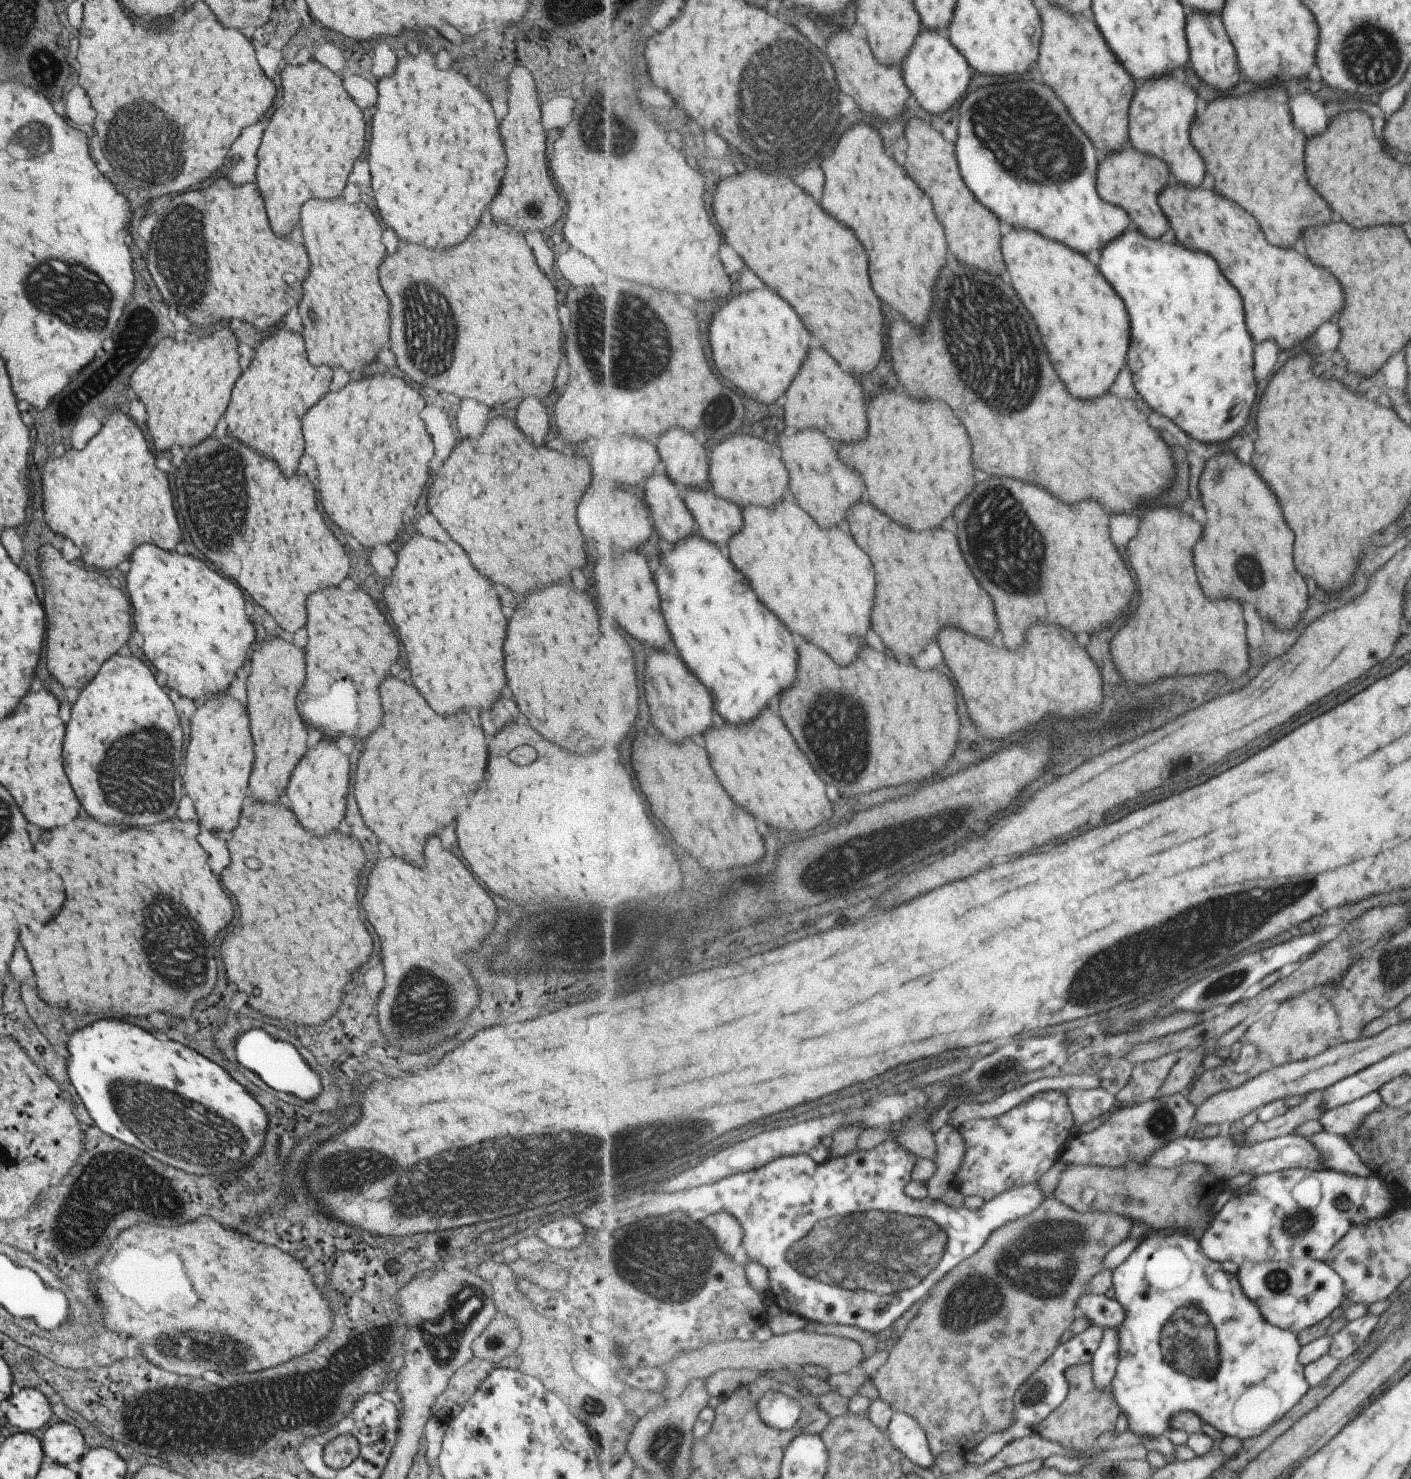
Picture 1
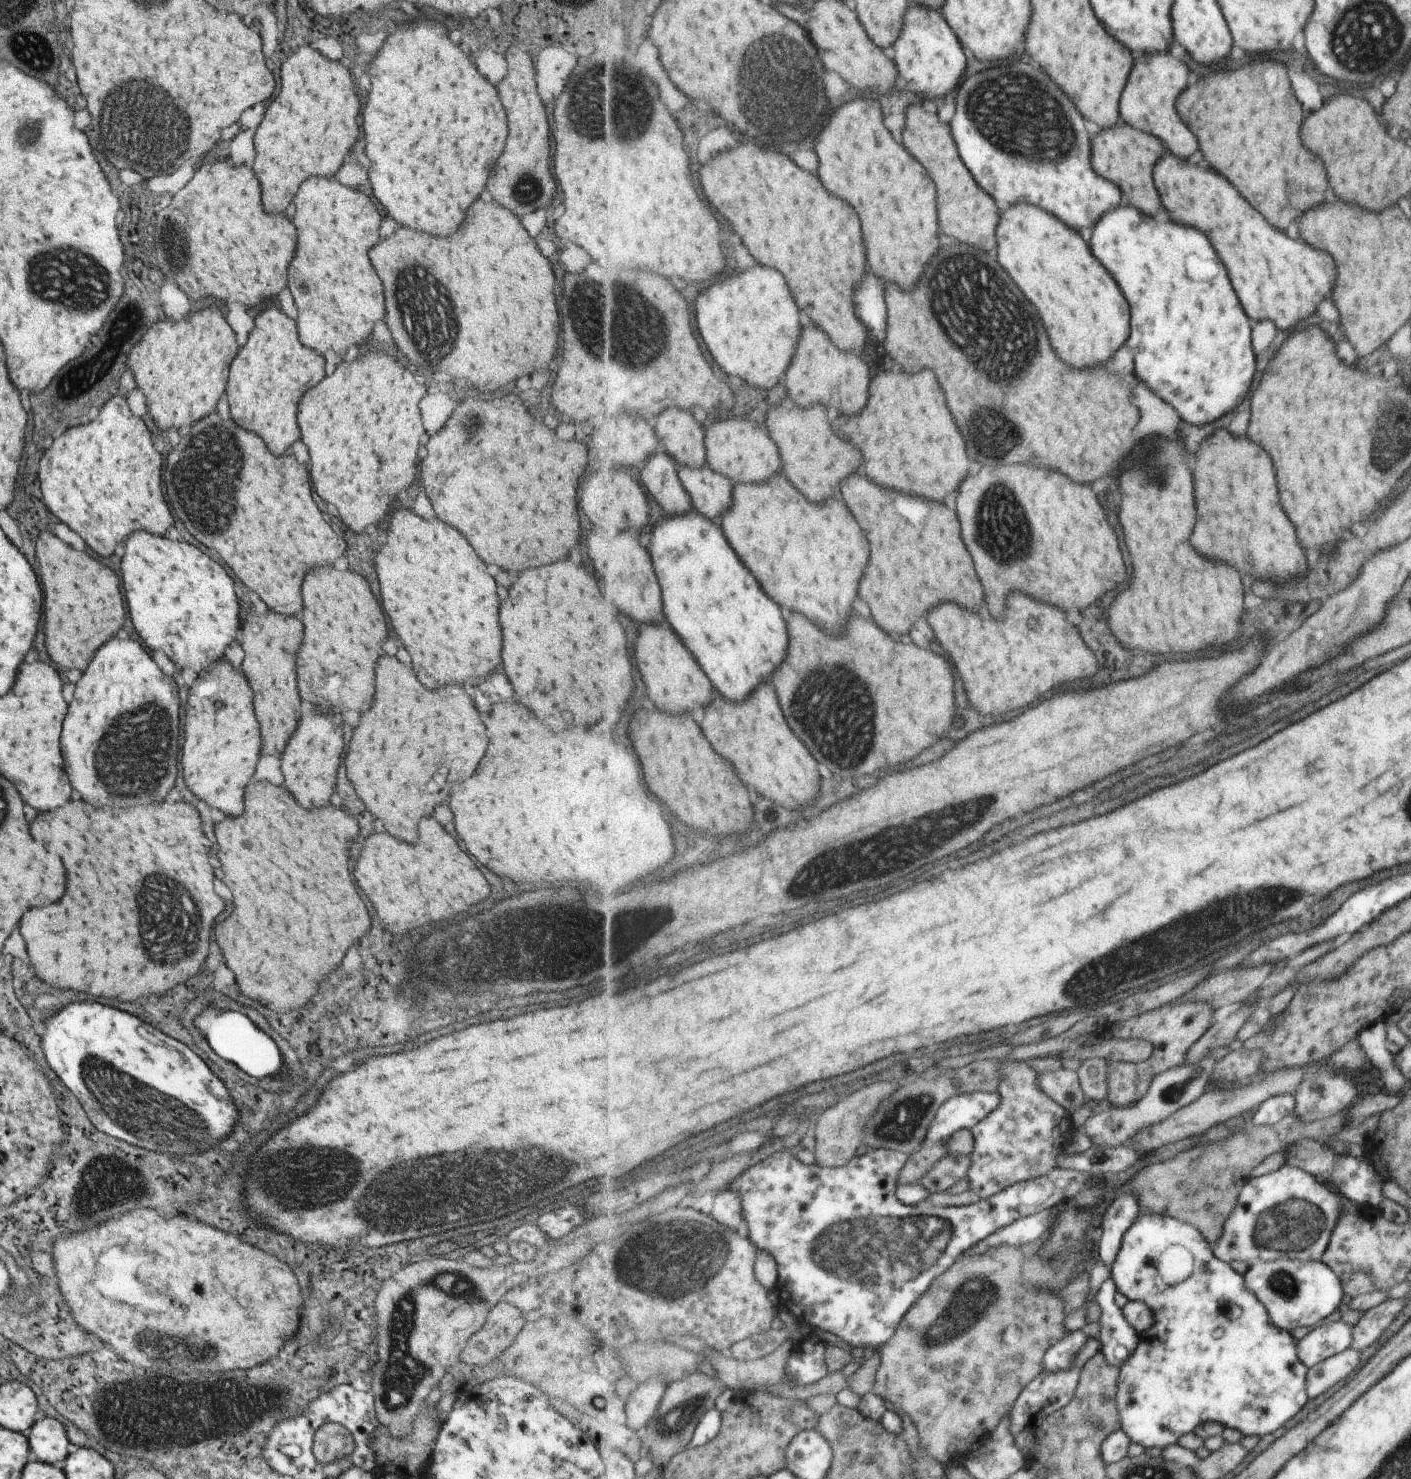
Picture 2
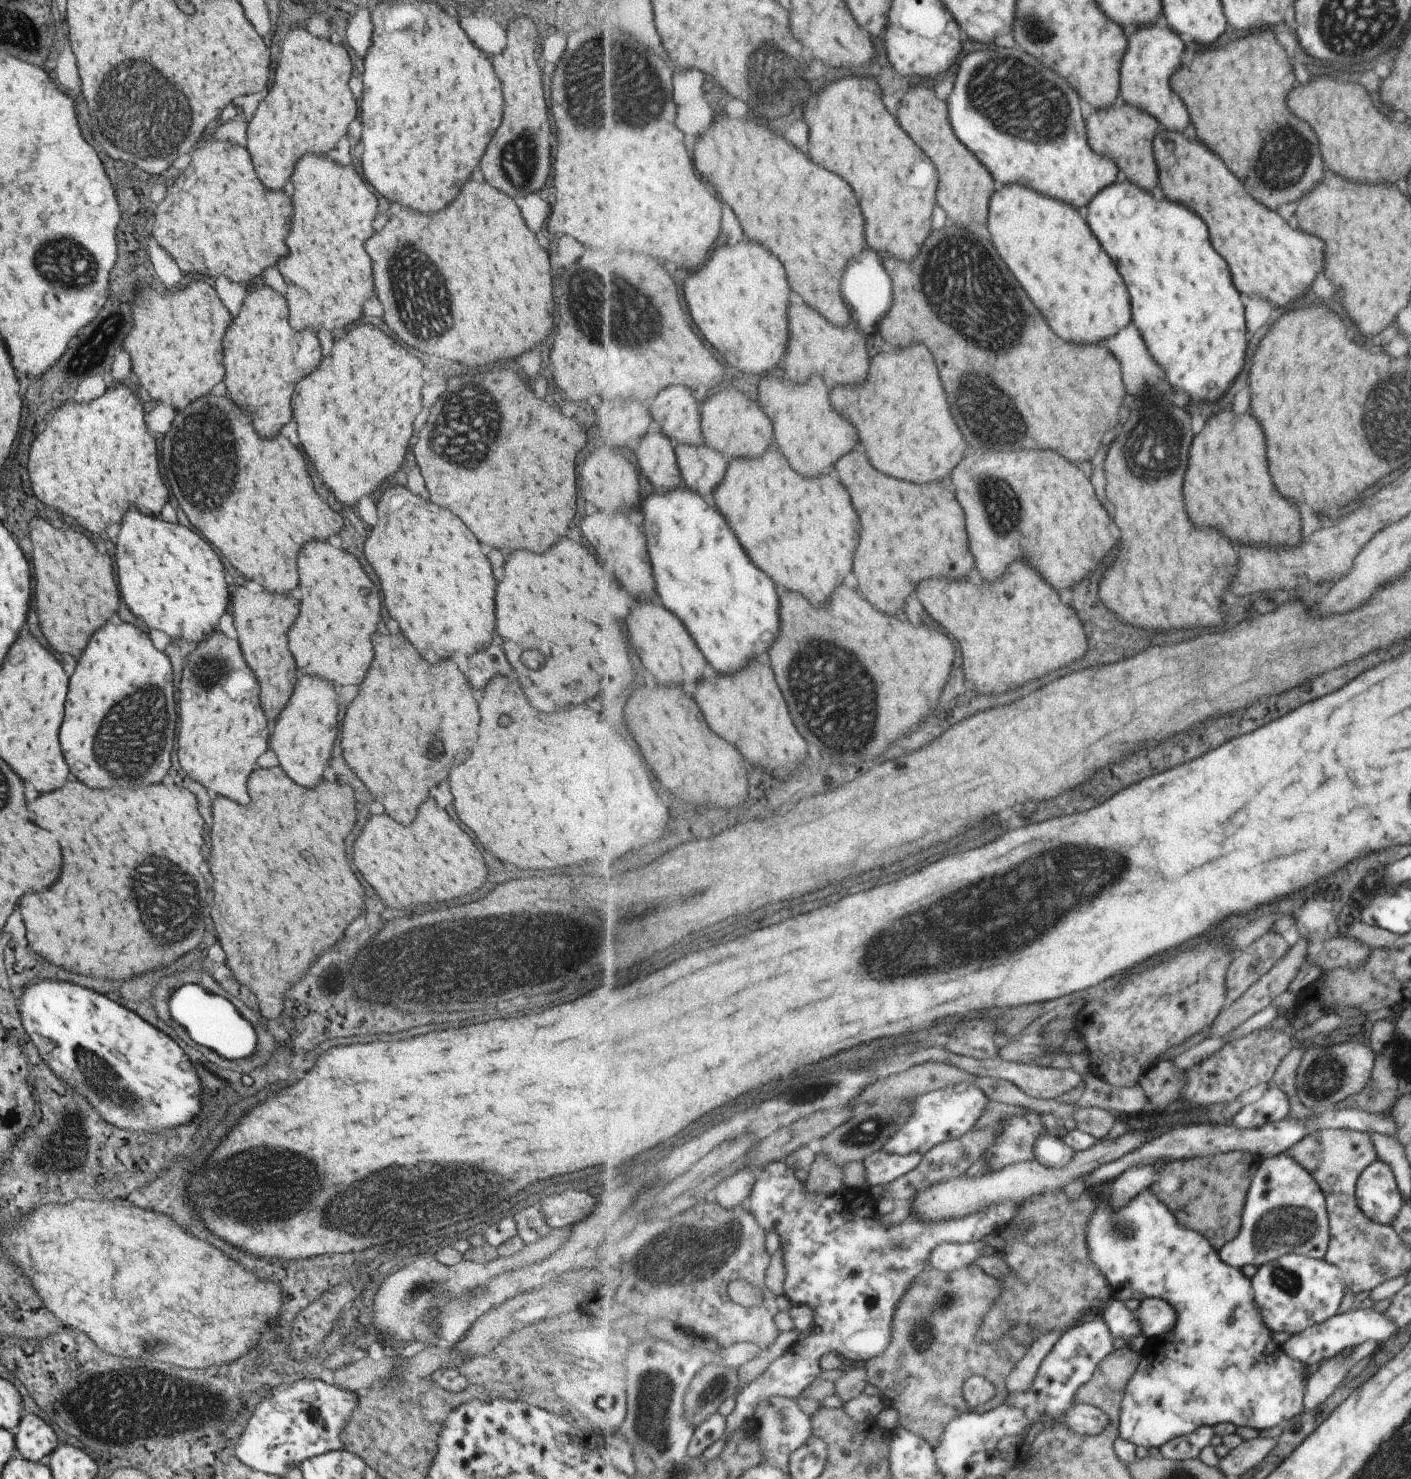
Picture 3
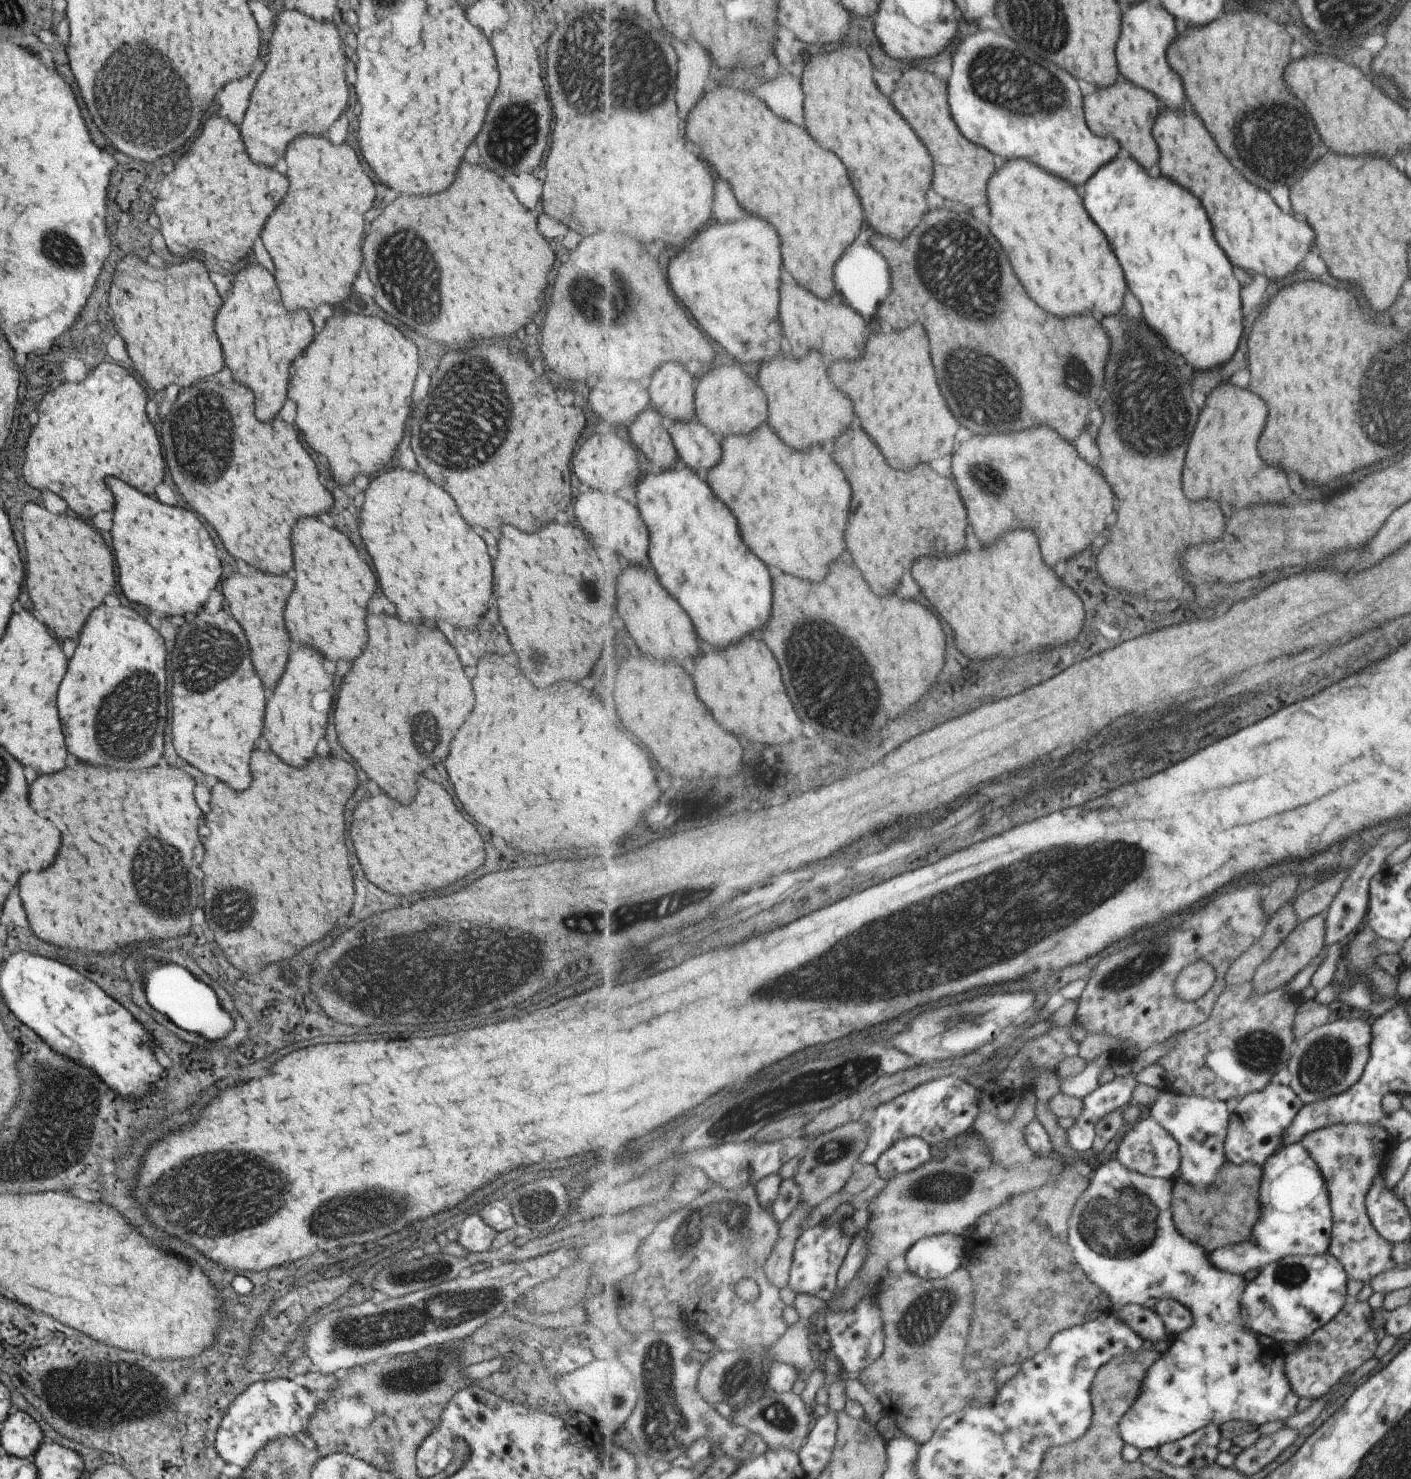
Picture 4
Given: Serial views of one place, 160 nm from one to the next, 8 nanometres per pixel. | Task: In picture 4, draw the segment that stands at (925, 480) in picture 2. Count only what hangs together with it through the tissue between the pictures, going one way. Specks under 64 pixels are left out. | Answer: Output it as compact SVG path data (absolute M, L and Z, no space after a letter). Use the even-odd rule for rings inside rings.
M913 326L893 334L873 334L871 338L867 342L865 366L861 360L853 364L839 362L839 366L833 368L831 376L835 384L851 400L855 400L855 412L859 414L861 424L867 428L867 432L871 432L871 436L875 436L875 442L879 444L879 448L883 448L883 454L887 456L887 462L897 470L913 470L921 462L933 462L937 458L953 454L955 438L961 424L949 410L947 400L939 388L935 366L931 362L929 336L923 330L923 326Z

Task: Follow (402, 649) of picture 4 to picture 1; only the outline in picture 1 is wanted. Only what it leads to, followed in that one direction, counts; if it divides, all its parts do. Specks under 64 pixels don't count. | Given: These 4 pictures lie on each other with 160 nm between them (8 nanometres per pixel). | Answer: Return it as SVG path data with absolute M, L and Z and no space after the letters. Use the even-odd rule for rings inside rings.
M387 678L379 684L381 706L383 706L383 724L373 732L365 750L361 752L355 772L353 796L365 826L377 836L377 840L385 842L389 850L407 860L407 864L415 864L423 868L423 842L427 836L435 834L439 824L447 824L447 820L455 820L455 804L463 804L471 792L475 792L475 784L485 776L485 738L479 728L473 728L467 714L457 714L451 718L439 718L425 700L417 694L415 688L405 686L395 678Z

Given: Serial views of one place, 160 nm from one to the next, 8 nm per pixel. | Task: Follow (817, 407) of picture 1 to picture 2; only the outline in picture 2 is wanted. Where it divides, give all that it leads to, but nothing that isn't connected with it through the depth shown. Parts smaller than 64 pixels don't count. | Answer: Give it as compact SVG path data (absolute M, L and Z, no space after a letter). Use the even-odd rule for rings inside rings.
M809 326L803 332L803 340L797 346L797 351L799 352L797 352L797 356L794 356L793 366L790 366L787 384L791 384L791 396L795 396L795 400L799 400L799 404L803 404L803 408L811 408L811 404L815 404L815 400L823 400L829 404L831 416L835 416L835 420L839 420L841 414L855 416L855 414L863 412L863 408L867 406L869 388L871 388L869 386L871 370L869 370L867 362L861 364L859 356L839 350L835 344L831 344L829 336L825 332L819 334L819 330L815 326Z

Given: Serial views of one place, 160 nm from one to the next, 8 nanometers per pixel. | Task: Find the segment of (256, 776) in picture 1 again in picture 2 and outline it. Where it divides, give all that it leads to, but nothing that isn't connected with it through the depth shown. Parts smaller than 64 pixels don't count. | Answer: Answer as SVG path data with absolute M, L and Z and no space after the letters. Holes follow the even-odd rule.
M271 610L267 612L267 616L257 616L257 614L249 614L245 618L243 624L240 623L238 643L244 654L241 661L241 672L243 676L247 676L249 688L253 692L253 708L255 718L259 722L259 732L261 732L261 740L263 740L263 748L261 754L267 756L275 756L279 758L290 734L296 729L299 718L299 695L295 690L295 652L299 650L299 640L301 640L301 624L293 618L283 618L279 614L273 614Z

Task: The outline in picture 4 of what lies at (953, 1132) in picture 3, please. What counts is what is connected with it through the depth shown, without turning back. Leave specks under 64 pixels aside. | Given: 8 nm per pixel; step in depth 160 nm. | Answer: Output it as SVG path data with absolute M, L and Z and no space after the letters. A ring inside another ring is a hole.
M959 1073L929 1081L899 1095L876 1109L875 1116L867 1122L872 1130L860 1164L876 1165L881 1155L896 1142L909 1137L923 1137L933 1148L960 1136L973 1128L979 1116L978 1089L962 1079Z

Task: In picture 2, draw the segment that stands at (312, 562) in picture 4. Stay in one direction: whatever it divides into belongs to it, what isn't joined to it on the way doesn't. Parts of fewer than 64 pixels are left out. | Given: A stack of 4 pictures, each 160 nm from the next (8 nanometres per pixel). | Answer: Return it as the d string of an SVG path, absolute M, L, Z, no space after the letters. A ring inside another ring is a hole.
M315 568L303 578L301 598L303 638L297 652L299 698L311 706L323 708L321 714L367 710L373 696L375 660L383 656L381 644L387 638L383 612L371 596L367 582L351 572Z

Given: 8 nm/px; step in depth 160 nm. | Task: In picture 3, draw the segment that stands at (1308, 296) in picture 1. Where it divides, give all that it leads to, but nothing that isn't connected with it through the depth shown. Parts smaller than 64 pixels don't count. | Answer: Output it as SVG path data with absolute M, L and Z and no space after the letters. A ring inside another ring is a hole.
M1163 132L1154 140L1154 153L1159 160L1161 190L1169 200L1195 208L1211 228L1211 242L1231 264L1235 286L1245 296L1261 294L1269 304L1287 306L1301 298L1315 274L1323 270L1323 242L1289 228L1275 212L1259 204L1241 184L1241 180L1225 166L1225 162L1207 150L1201 142L1191 142L1177 132Z

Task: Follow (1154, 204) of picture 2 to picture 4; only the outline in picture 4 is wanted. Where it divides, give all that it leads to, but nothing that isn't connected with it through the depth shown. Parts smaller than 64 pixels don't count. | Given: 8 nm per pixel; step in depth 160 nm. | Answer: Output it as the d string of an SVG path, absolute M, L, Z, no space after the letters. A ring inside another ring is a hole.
M1121 78L1112 87L1097 88L1084 97L1084 111L1090 129L1100 137L1113 137L1130 156L1135 156L1143 168L1151 170L1159 162L1160 148L1154 137L1154 126L1159 118L1161 102L1147 89Z

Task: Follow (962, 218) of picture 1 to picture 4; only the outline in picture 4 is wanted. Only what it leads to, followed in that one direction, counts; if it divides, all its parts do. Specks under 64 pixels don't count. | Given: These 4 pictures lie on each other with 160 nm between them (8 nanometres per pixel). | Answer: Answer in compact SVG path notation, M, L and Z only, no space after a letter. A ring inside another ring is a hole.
M910 68L903 75L895 76L897 90L889 96L889 102L894 108L899 108L907 120L911 120L911 126L915 132L919 132L919 138L931 148L932 156L935 156L935 190L963 206L977 208L986 204L989 206L988 188L990 180L996 175L997 160L985 147L970 141L957 128L957 122L950 109L948 86L933 72ZM977 200L987 200L977 204Z

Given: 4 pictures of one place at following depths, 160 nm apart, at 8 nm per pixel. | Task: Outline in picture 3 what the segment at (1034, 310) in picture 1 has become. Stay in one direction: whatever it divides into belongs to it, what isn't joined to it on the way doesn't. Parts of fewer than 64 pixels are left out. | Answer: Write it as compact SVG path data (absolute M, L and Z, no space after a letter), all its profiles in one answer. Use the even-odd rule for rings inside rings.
M1017 184L1007 188L998 187L990 202L987 224L995 240L995 248L999 248L1005 264L1011 268L1011 272L1015 272L1015 278L1023 284L1023 288L1027 288L1031 300L1039 304L1043 316L1051 320L1051 328L1055 328L1063 340L1071 344L1097 344L1119 334L1121 328L1131 324L1129 290L1115 262L1094 235L1088 220L1083 220L1073 205Z

